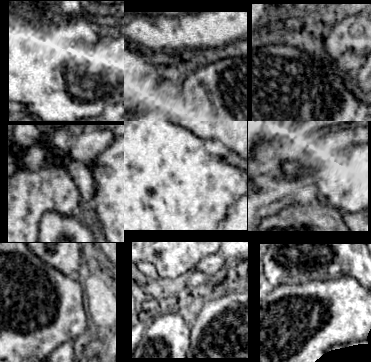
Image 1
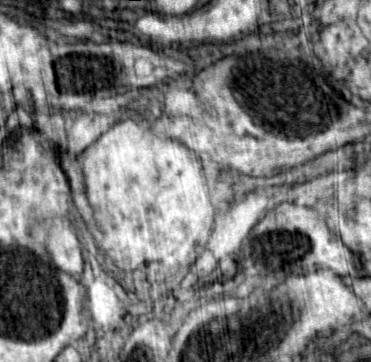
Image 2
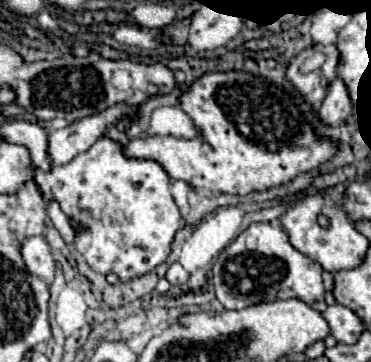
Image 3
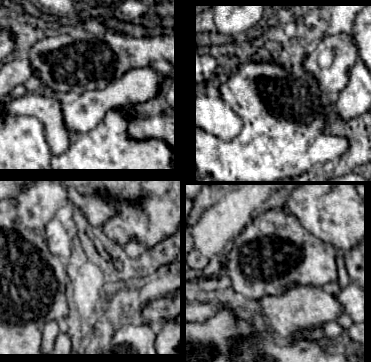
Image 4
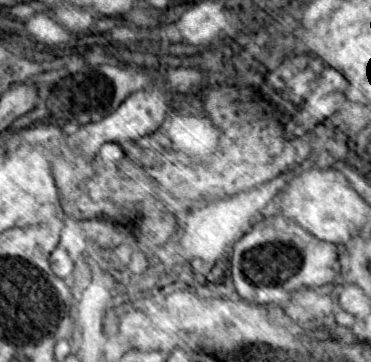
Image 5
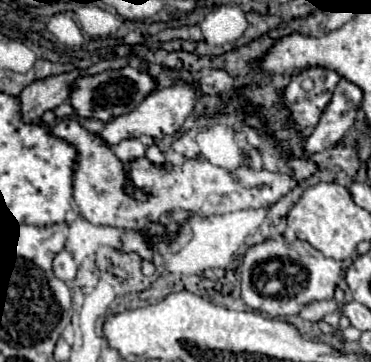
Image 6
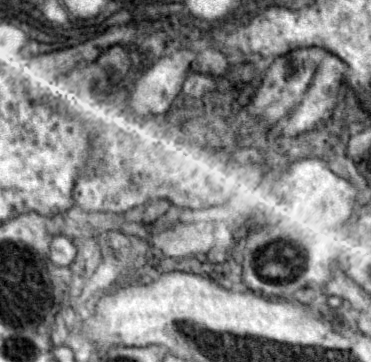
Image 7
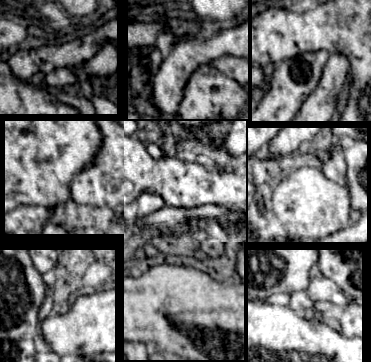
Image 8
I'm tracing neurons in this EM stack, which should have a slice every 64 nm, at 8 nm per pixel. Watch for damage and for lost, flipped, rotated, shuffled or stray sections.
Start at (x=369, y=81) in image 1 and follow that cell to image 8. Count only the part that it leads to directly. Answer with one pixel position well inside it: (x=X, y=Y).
(x=315, y=114)

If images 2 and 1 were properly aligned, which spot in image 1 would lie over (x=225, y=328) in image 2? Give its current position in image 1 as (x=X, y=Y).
(x=238, y=321)

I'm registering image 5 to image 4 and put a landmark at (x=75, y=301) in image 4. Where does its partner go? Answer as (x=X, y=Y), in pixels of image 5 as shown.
(x=84, y=322)

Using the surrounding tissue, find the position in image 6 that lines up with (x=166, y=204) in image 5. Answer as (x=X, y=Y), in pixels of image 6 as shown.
(x=183, y=209)

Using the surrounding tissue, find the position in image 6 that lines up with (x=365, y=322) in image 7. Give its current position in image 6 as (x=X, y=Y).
(x=365, y=339)

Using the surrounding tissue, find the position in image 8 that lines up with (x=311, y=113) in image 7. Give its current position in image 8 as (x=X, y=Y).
(x=320, y=115)

